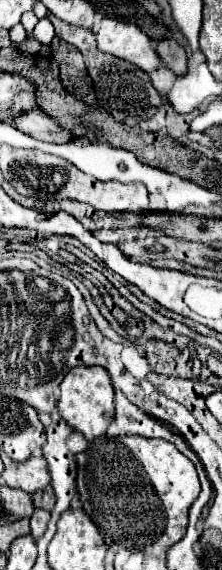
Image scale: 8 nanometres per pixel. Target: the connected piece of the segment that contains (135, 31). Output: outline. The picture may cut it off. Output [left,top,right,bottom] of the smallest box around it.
[97,18,161,72]

